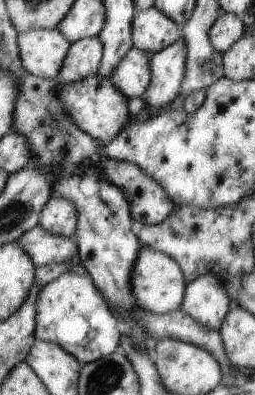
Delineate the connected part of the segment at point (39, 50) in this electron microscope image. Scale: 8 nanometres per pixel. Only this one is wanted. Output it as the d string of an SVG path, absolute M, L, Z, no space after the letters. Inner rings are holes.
M56 28L18 32L16 43L25 71L45 80L55 79L71 44Z

